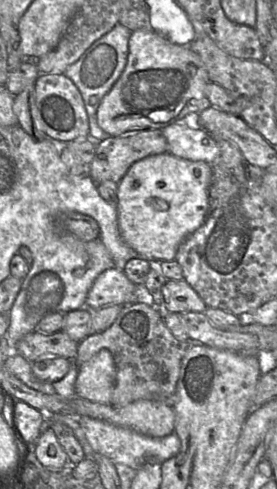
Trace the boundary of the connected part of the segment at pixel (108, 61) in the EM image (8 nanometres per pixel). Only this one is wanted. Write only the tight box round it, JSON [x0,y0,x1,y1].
[63,23,131,145]

